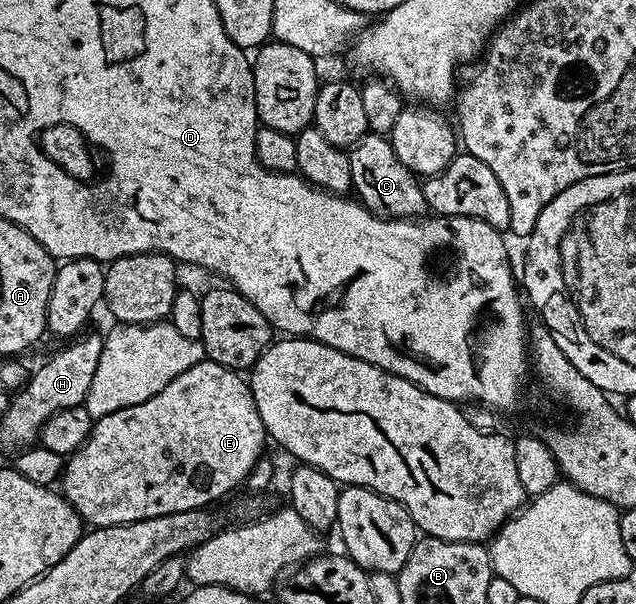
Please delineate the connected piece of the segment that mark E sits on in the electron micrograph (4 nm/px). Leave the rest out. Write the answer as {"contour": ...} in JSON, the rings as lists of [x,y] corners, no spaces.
{"contour":[[[205,359],[194,367],[190,367],[190,371],[182,371],[182,375],[178,375],[178,379],[174,379],[166,387],[162,387],[162,391],[158,391],[158,395],[146,399],[146,403],[138,403],[134,407],[126,407],[113,413],[107,413],[104,417],[95,418],[86,443],[82,443],[79,451],[71,454],[65,460],[64,471],[58,478],[58,485],[64,494],[64,498],[80,513],[80,520],[92,527],[129,525],[142,519],[154,519],[158,515],[174,515],[178,511],[203,509],[211,506],[213,504],[211,501],[216,501],[219,497],[234,492],[239,485],[243,486],[252,474],[253,469],[256,468],[256,464],[262,459],[263,453],[260,452],[264,449],[266,434],[262,419],[258,415],[258,407],[252,398],[249,382],[245,378],[243,381],[240,377],[243,376],[239,372]]]}

